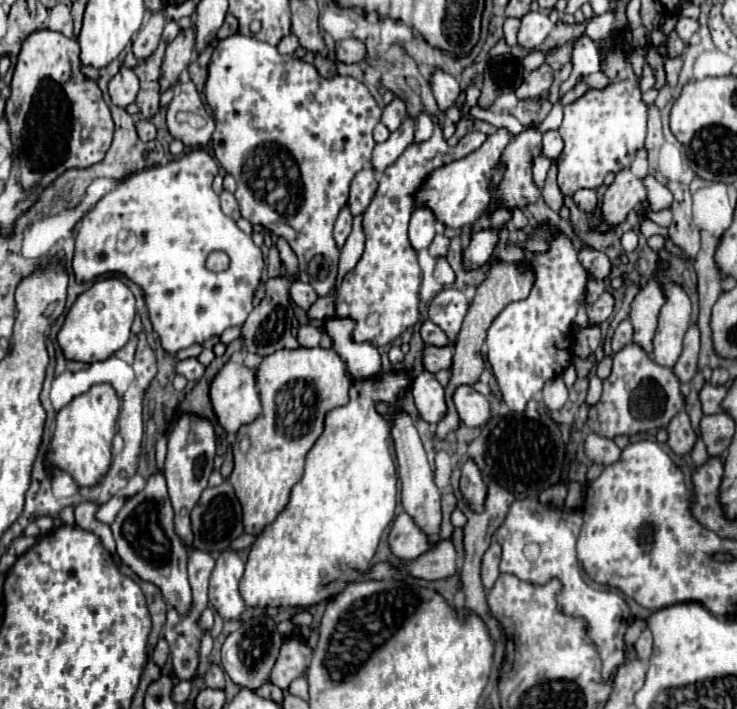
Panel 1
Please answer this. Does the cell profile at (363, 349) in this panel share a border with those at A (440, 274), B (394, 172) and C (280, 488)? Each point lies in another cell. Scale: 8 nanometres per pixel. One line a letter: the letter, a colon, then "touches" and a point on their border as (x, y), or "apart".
A: apart
B: touches (354, 329)
C: touches (343, 361)

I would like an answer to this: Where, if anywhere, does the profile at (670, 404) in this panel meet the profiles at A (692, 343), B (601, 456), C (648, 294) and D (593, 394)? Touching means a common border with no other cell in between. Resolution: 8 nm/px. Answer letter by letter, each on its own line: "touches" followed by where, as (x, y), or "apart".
A: touches (676, 377)
B: touches (601, 435)
C: touches (641, 348)
D: touches (600, 395)

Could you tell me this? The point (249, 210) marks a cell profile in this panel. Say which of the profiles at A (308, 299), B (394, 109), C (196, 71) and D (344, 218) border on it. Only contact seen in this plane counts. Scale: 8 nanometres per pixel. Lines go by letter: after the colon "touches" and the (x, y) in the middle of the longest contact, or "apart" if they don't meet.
A: touches (310, 284)
B: touches (381, 113)
C: touches (207, 71)
D: touches (334, 225)

